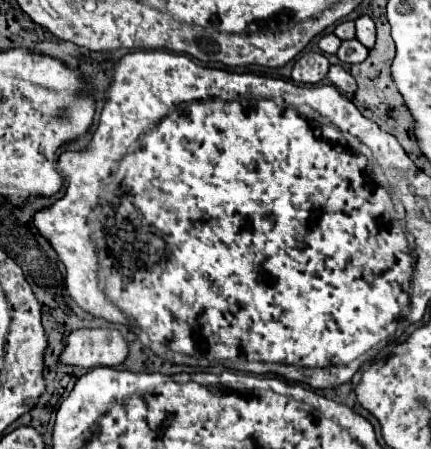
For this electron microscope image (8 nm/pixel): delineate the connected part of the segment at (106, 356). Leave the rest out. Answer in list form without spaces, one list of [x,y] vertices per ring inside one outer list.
[[[110,327],[76,329],[68,337],[68,345],[60,357],[62,363],[78,367],[116,367],[128,357],[128,339]]]

